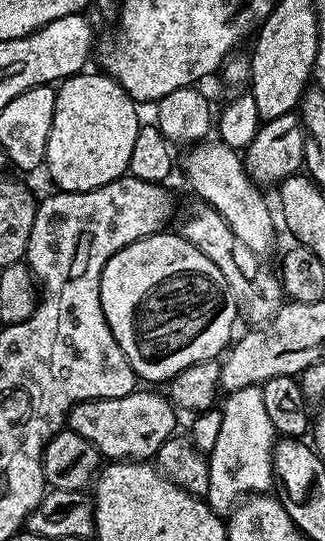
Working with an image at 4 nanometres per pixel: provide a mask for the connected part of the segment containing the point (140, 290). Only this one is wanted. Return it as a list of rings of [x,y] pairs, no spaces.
[[[161,232],[152,234],[148,238],[139,238],[134,244],[122,248],[117,254],[110,256],[100,281],[100,299],[102,300],[102,312],[106,316],[106,324],[110,324],[110,332],[114,332],[114,340],[118,340],[122,352],[126,352],[126,360],[130,360],[137,379],[144,381],[145,378],[148,381],[145,383],[148,384],[156,384],[152,382],[167,383],[168,379],[173,378],[178,372],[182,372],[182,368],[190,368],[190,364],[198,364],[202,360],[210,360],[211,358],[219,359],[229,349],[230,343],[233,341],[232,329],[238,326],[234,292],[230,292],[230,284],[226,284],[226,276],[222,276],[218,264],[214,264],[214,260],[206,260],[206,256],[202,256],[202,252],[198,252],[198,248],[194,248],[194,244],[181,238],[179,233],[168,233]]]

